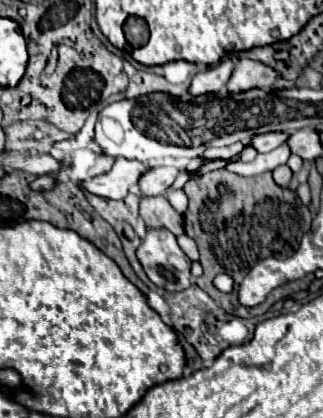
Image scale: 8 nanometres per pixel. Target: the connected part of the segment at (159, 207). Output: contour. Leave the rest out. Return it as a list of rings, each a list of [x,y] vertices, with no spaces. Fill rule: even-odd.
[[[163,195],[141,197],[139,213],[141,213],[141,217],[149,229],[165,227],[173,235],[183,235],[183,219]]]

